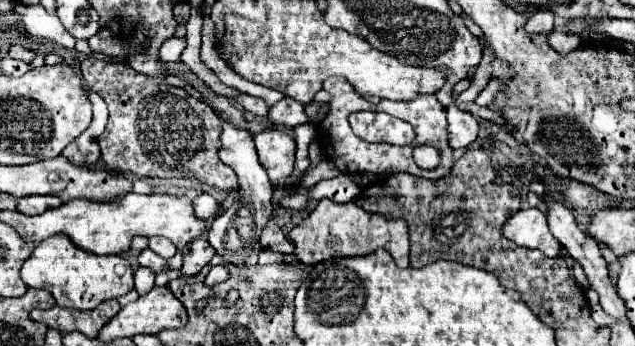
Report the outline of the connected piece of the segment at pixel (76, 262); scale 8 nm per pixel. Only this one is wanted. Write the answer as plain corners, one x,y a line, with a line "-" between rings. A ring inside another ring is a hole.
63,233
51,235
33,249
31,257
21,267
21,279
27,287
47,289
59,307
69,309
93,309
101,301
117,299
133,289
133,269
123,255
89,253
73,245

